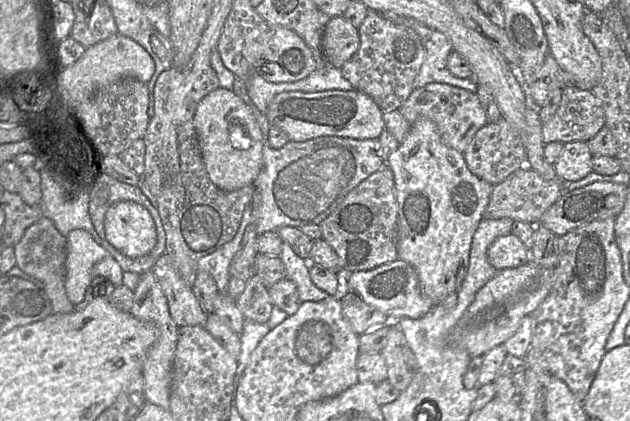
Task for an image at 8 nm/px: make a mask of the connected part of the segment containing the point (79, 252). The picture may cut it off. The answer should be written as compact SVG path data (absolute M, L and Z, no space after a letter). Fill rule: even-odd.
M82 229L72 230L67 236L67 258L65 272L65 290L69 301L74 305L82 303L84 298L92 291L102 290L101 287L106 283L107 286L117 287L122 284L123 270L114 260L112 255L103 247L98 245L92 236Z

